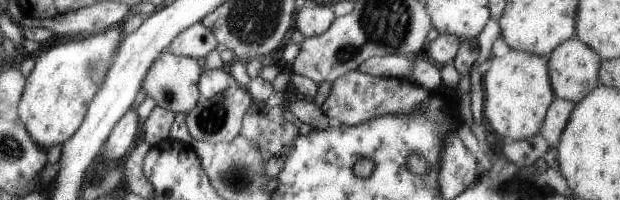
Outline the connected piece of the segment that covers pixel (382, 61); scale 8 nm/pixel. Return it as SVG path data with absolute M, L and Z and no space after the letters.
M388 54L365 59L356 69L363 74L379 78L406 78L414 65L415 57L402 54Z

